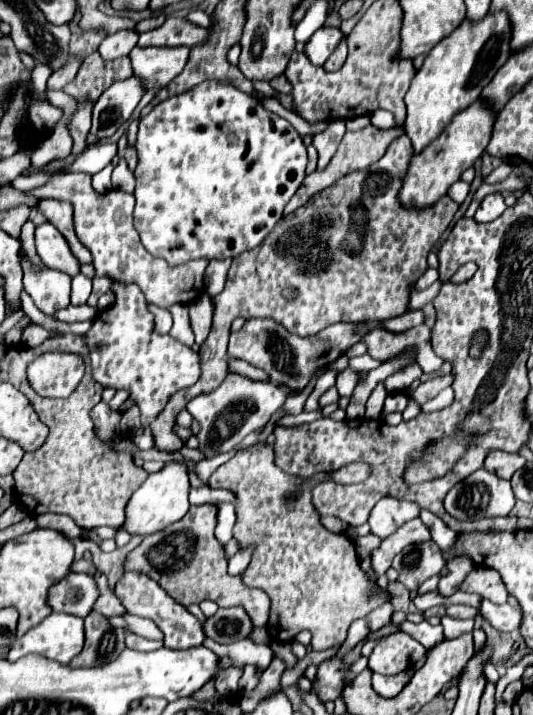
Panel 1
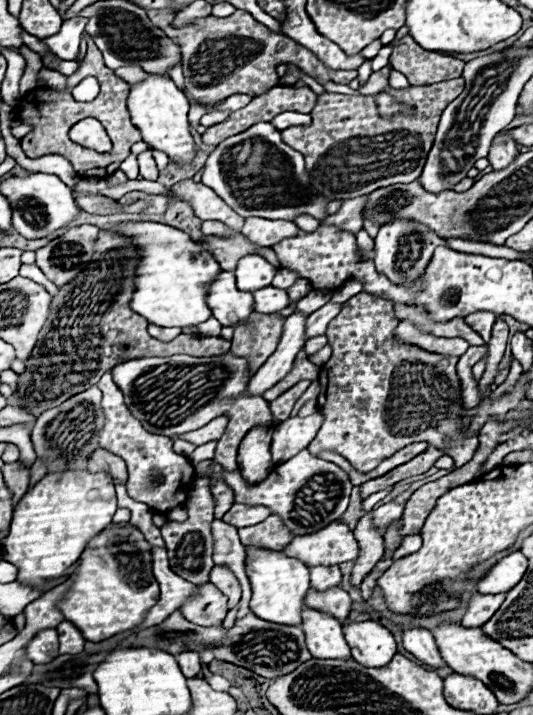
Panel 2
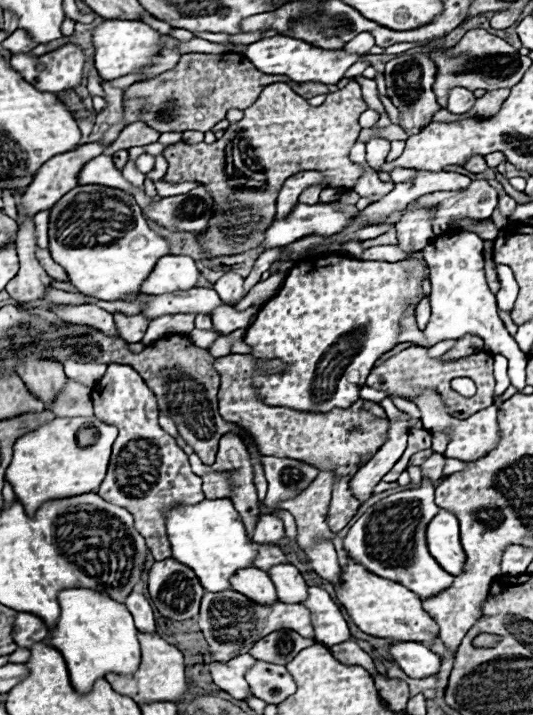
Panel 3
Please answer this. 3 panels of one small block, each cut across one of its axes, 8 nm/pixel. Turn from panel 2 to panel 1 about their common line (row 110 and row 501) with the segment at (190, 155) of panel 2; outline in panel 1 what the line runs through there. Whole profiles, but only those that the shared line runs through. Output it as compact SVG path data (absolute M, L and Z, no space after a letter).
M166 464L160 472L150 474L146 482L132 494L126 506L124 530L128 530L132 536L148 536L180 520L190 508L188 492L190 492L190 482L186 464Z

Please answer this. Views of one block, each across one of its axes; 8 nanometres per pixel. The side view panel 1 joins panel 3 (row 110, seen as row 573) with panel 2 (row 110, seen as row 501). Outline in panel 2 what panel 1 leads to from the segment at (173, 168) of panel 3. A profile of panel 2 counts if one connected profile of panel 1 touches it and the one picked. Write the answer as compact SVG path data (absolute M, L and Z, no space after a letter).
M274 86L270 92L252 98L252 102L236 112L232 112L224 122L210 126L202 134L204 144L218 144L228 136L240 134L254 122L270 122L274 114L280 114L282 110L302 110L310 114L316 104L316 94L304 86L304 88L292 88L292 86Z

